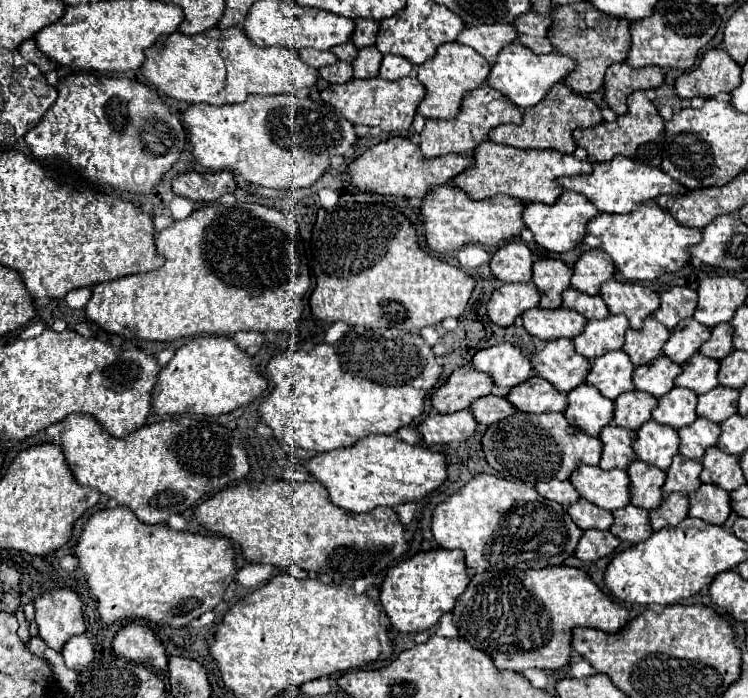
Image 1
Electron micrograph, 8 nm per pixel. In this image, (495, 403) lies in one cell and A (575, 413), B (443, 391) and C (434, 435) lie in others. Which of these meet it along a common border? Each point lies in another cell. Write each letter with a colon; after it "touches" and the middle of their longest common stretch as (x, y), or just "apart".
A: apart
B: touches (479, 397)
C: touches (473, 416)

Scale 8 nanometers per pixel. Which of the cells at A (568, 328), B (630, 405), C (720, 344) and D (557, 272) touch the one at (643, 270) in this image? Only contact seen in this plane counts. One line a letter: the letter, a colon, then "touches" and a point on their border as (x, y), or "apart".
A: apart
B: apart
C: apart
D: apart

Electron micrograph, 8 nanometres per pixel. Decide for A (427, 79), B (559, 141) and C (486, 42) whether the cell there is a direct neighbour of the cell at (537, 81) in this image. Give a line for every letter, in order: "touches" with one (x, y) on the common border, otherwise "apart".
A: touches (488, 73)
B: touches (543, 97)
C: touches (500, 50)

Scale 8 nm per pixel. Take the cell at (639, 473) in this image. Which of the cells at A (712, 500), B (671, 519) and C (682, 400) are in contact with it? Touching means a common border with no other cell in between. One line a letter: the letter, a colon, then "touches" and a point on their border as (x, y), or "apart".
A: apart
B: touches (657, 505)
C: apart

